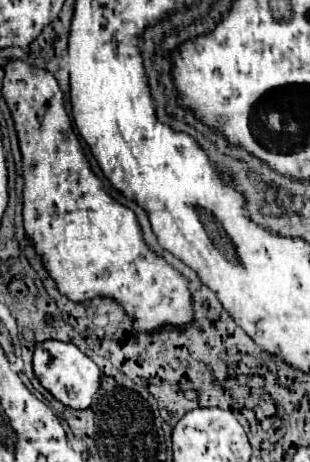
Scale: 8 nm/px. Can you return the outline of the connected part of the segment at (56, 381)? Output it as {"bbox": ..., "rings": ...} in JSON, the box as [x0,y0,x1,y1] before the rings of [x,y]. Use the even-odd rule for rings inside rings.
{"bbox":[33,341,99,409],"rings":[[[61,341],[37,343],[33,355],[33,367],[41,385],[63,405],[71,409],[87,409],[93,403],[93,397],[99,389],[99,367],[73,343],[61,343]]]}

